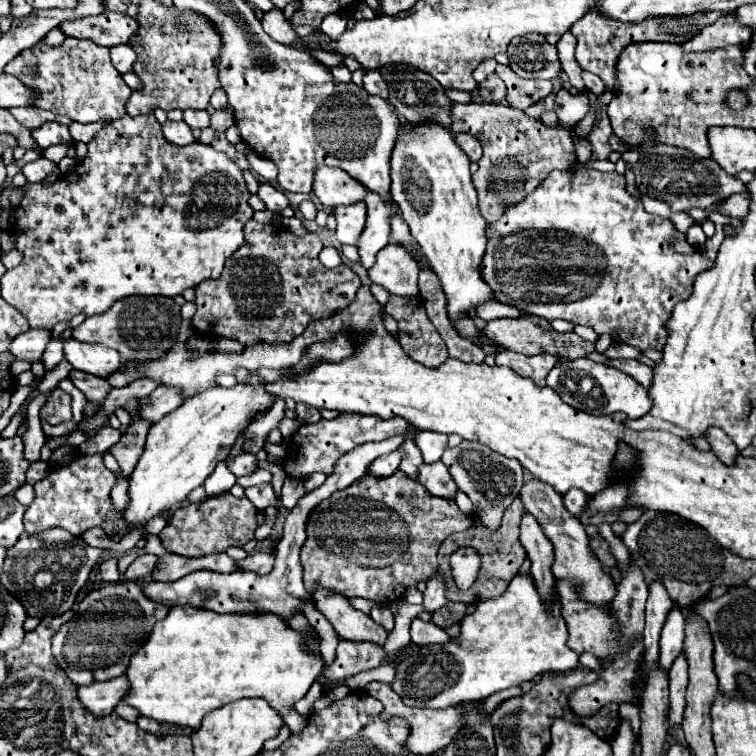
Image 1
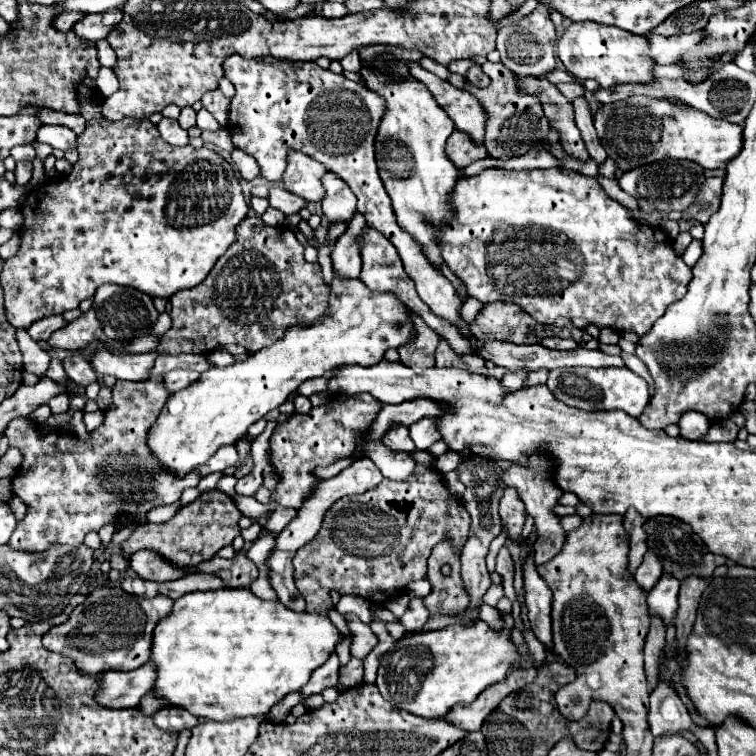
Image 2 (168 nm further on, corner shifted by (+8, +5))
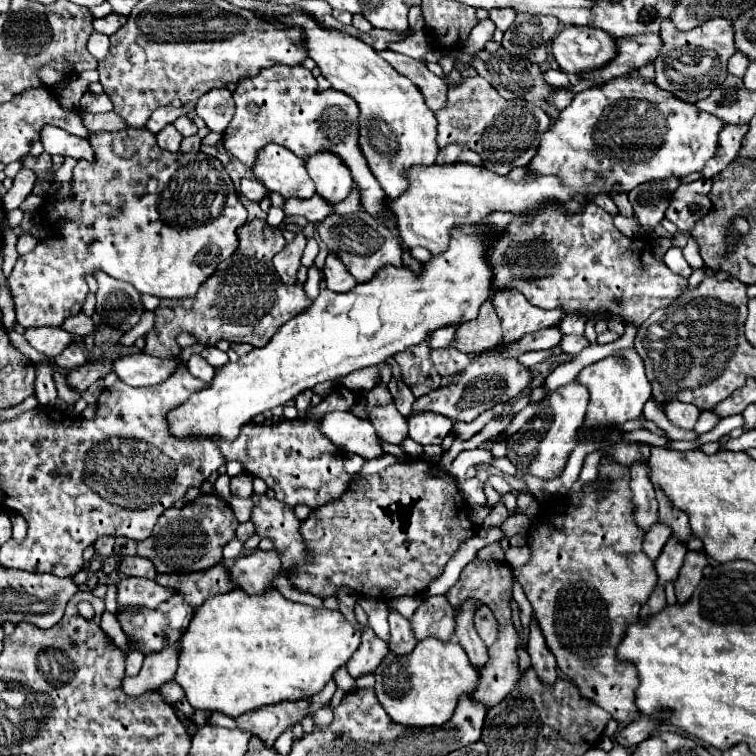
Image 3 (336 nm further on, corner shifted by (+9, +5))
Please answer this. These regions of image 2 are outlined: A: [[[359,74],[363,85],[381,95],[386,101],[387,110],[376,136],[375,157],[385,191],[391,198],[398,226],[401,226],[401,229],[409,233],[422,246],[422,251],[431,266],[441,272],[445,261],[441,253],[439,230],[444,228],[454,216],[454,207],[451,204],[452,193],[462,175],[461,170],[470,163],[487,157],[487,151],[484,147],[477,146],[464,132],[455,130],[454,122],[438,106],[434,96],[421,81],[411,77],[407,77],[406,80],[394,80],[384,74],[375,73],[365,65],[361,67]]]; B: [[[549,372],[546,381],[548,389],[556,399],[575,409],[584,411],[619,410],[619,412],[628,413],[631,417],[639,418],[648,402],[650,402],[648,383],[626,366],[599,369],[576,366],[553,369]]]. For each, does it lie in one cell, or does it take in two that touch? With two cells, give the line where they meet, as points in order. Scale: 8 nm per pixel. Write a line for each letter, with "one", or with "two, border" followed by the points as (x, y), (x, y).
A: two, border (454, 129), (445, 144), (446, 154), (461, 169)
B: one

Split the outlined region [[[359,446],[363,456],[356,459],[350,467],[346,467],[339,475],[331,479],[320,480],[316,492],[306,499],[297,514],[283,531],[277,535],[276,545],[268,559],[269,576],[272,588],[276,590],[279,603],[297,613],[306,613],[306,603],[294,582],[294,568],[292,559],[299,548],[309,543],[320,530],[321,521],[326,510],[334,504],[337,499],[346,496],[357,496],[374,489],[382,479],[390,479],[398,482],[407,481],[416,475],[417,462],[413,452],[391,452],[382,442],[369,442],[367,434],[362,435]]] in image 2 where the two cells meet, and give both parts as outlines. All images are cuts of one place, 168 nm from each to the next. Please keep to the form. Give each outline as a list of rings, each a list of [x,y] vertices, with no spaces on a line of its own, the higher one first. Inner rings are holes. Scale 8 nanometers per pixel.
[[[367,434],[362,435],[359,446],[363,456],[374,461],[385,479],[402,482],[416,475],[413,452],[391,452],[382,442],[369,442]]]
[[[362,456],[356,459],[350,467],[346,467],[339,475],[331,479],[320,480],[316,492],[312,492],[311,496],[303,502],[301,508],[297,510],[298,515],[277,535],[276,545],[268,559],[270,583],[272,588],[276,590],[279,603],[282,603],[282,605],[285,605],[285,607],[297,613],[307,612],[304,597],[302,597],[302,594],[300,594],[294,582],[294,568],[292,564],[294,554],[296,554],[298,549],[303,547],[303,545],[313,540],[316,533],[320,530],[324,513],[326,513],[326,510],[329,510],[329,507],[332,506],[337,499],[363,494],[367,492],[367,490],[374,489],[374,487],[378,486],[382,479],[385,479],[385,477],[382,476],[380,469],[374,464],[374,461]]]

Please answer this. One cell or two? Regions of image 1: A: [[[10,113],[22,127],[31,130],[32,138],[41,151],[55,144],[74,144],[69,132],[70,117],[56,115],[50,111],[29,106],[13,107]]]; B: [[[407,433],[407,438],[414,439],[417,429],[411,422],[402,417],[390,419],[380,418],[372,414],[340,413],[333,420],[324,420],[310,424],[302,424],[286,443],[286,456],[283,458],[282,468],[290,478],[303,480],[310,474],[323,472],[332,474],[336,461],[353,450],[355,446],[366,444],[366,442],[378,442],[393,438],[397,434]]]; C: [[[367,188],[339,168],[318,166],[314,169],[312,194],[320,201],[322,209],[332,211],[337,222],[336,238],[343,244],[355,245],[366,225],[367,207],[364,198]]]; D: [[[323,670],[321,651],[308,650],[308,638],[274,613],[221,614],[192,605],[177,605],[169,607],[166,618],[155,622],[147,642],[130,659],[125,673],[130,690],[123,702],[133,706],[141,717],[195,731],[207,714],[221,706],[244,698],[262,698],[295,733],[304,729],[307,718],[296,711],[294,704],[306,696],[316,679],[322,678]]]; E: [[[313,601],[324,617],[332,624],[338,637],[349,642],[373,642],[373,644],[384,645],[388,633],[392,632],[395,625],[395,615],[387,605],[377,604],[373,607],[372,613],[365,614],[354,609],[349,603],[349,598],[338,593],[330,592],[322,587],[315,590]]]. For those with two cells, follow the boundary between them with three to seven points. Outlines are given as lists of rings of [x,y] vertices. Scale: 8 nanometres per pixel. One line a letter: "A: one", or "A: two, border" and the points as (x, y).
A: two, border (68, 126), (58, 121), (46, 121), (31, 131)
B: one
C: two, border (362, 201), (358, 200), (348, 204), (337, 205), (330, 210)
D: one
E: two, border (370, 614), (379, 624), (387, 633)

